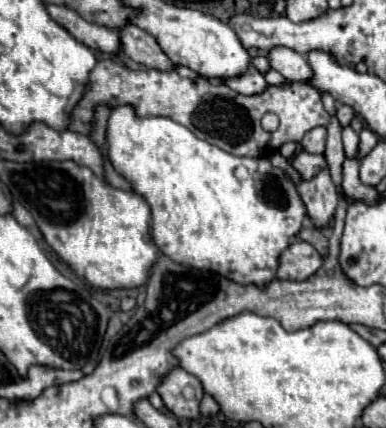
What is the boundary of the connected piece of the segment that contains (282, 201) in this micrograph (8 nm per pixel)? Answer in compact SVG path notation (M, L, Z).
M123 105L123 107L115 107L109 115L109 123L107 123L107 143L109 143L109 161L113 165L113 169L125 177L129 183L131 183L131 189L133 193L145 197L153 209L153 239L157 241L157 247L163 251L163 255L171 257L171 261L179 261L181 265L187 265L187 267L193 267L193 269L201 269L201 271L213 271L213 273L219 273L223 277L231 277L231 281L239 281L239 285L267 285L267 281L273 281L275 279L275 269L279 267L279 255L281 251L285 251L291 243L291 239L297 237L297 233L301 231L303 227L303 221L307 217L307 209L297 193L297 187L295 183L291 181L291 177L287 175L285 169L277 169L271 165L269 157L257 157L257 159L251 159L251 157L237 157L237 155L231 155L207 141L201 141L197 139L187 127L167 119L167 117L137 117L133 107L129 105Z

